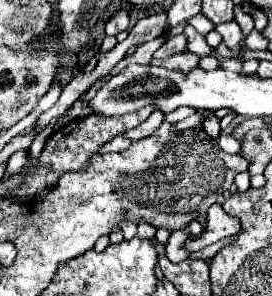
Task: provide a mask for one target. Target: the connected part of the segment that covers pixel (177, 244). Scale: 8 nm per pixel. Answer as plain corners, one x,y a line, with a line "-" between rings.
184,230
174,231
170,238
168,238
166,256
168,256
168,260
172,260
172,262
182,262
182,260
190,258
190,252
184,248
184,242
188,238
188,235
183,231

